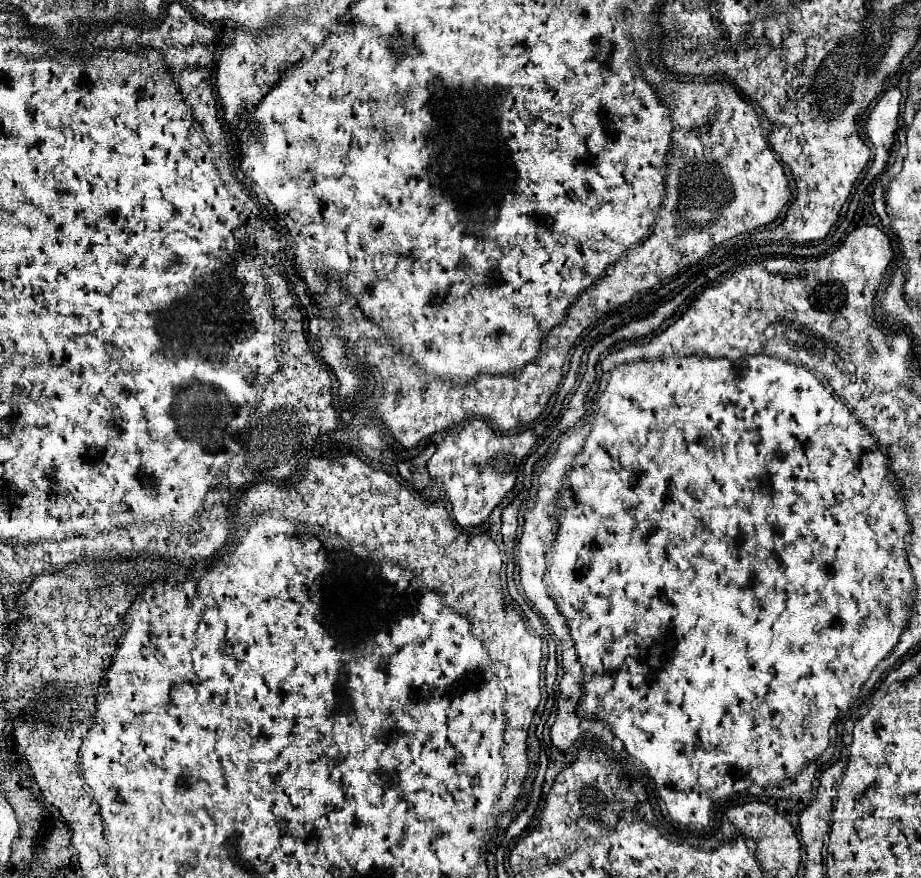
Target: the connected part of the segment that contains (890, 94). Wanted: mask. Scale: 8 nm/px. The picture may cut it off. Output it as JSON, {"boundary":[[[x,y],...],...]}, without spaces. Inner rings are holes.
{"boundary":[[[885,90],[877,96],[875,106],[867,114],[865,128],[869,140],[875,146],[875,158],[871,170],[867,172],[867,180],[877,178],[887,164],[889,150],[895,142],[895,130],[899,124],[899,102],[901,102],[899,90]]]}

